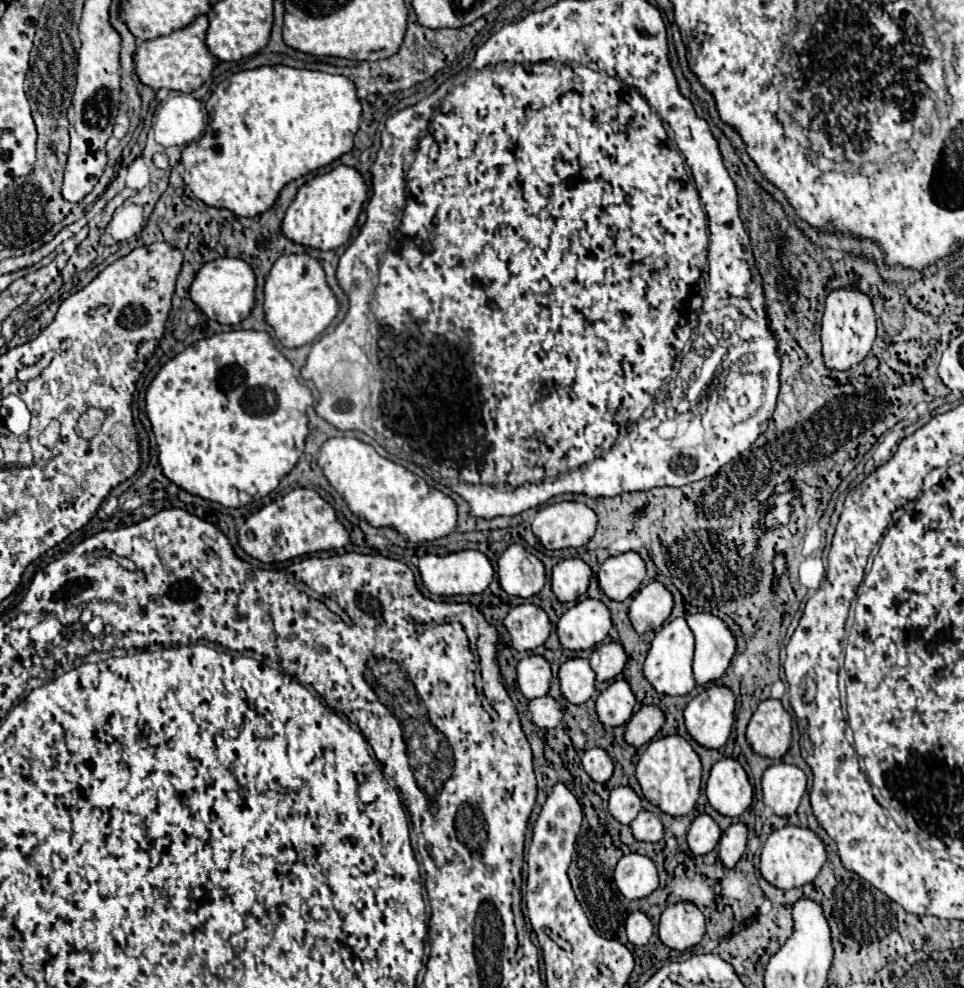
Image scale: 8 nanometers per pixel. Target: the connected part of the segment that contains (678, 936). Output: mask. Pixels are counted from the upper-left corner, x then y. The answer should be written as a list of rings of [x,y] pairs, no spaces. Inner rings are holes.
[[[693,902],[667,906],[659,922],[659,938],[665,946],[685,950],[701,942],[705,934],[705,916]]]

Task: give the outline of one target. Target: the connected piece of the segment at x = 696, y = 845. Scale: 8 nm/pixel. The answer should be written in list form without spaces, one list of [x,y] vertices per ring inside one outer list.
[[[699,814],[687,834],[687,842],[693,854],[709,854],[721,838],[721,828],[709,814]]]

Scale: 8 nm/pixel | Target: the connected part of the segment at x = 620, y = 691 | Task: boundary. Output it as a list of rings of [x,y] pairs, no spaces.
[[[615,680],[597,698],[597,716],[605,726],[621,726],[629,722],[635,706],[635,694],[627,680]]]

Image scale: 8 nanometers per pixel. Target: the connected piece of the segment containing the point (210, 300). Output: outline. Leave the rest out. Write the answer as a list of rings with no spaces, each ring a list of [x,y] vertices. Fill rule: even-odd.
[[[219,258],[213,262],[207,262],[195,276],[191,284],[191,300],[201,308],[203,314],[207,314],[211,320],[219,324],[235,326],[241,320],[249,316],[249,312],[255,308],[255,274],[253,268],[241,260],[241,258]]]

